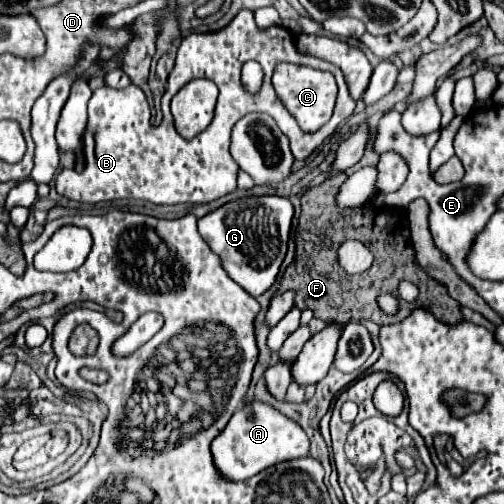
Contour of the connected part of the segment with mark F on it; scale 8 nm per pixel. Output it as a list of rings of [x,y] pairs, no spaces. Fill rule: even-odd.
[[[337,173],[331,179],[327,179],[323,185],[311,187],[301,197],[301,217],[295,231],[297,239],[297,259],[287,267],[285,275],[281,277],[281,283],[275,291],[275,295],[281,295],[285,291],[295,291],[295,307],[305,311],[311,309],[313,315],[325,323],[337,321],[341,325],[349,321],[361,321],[367,319],[377,325],[397,323],[405,319],[415,307],[429,309],[435,313],[437,319],[445,323],[457,323],[461,321],[459,303],[451,299],[443,285],[433,281],[419,265],[413,263],[413,247],[411,247],[411,235],[409,235],[409,221],[407,213],[401,209],[385,209],[385,219],[379,213],[357,209],[357,211],[343,211],[335,205],[335,193],[339,191],[339,185],[345,181],[345,173]],[[347,239],[359,239],[371,253],[373,253],[373,265],[365,273],[349,275],[343,271],[343,267],[337,261],[337,249]],[[403,279],[413,281],[419,287],[419,297],[413,305],[407,301],[401,301],[397,295],[397,285]],[[379,293],[391,293],[399,301],[399,309],[395,315],[383,313],[377,305]]]

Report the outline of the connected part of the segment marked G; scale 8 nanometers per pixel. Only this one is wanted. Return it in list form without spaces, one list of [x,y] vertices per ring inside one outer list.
[[[247,195],[237,201],[225,203],[223,207],[207,213],[199,219],[199,233],[219,255],[227,275],[241,285],[249,295],[257,297],[265,293],[283,263],[287,251],[287,239],[293,219],[293,205],[281,195]]]

